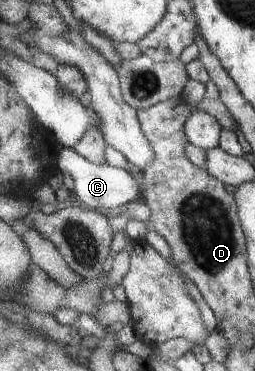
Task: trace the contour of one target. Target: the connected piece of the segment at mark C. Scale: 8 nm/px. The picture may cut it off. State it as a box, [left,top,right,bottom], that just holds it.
[57,148,140,211]

